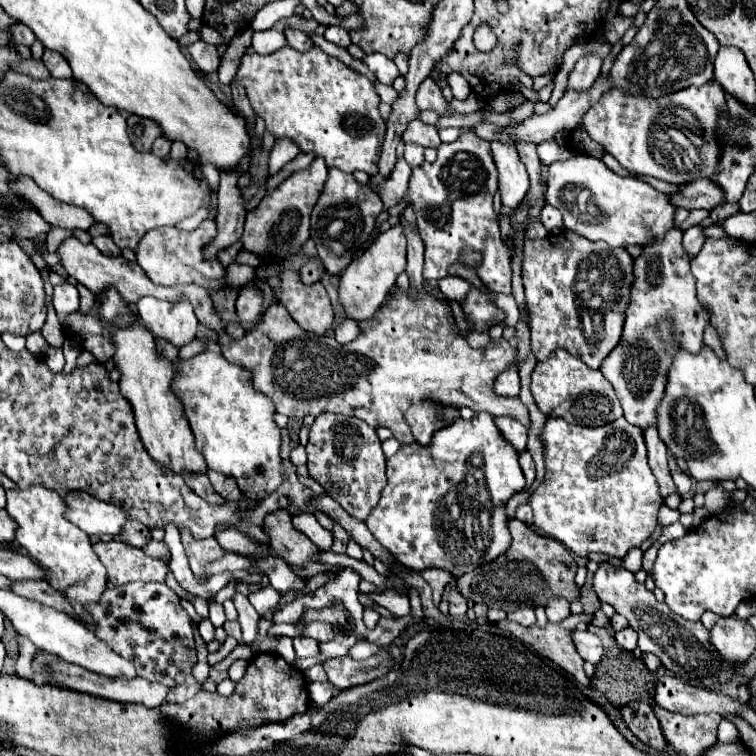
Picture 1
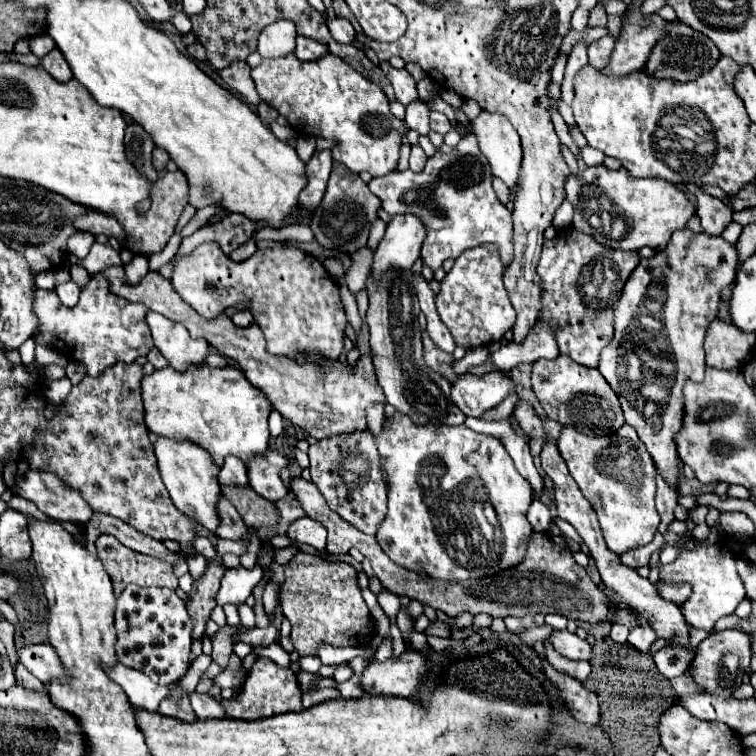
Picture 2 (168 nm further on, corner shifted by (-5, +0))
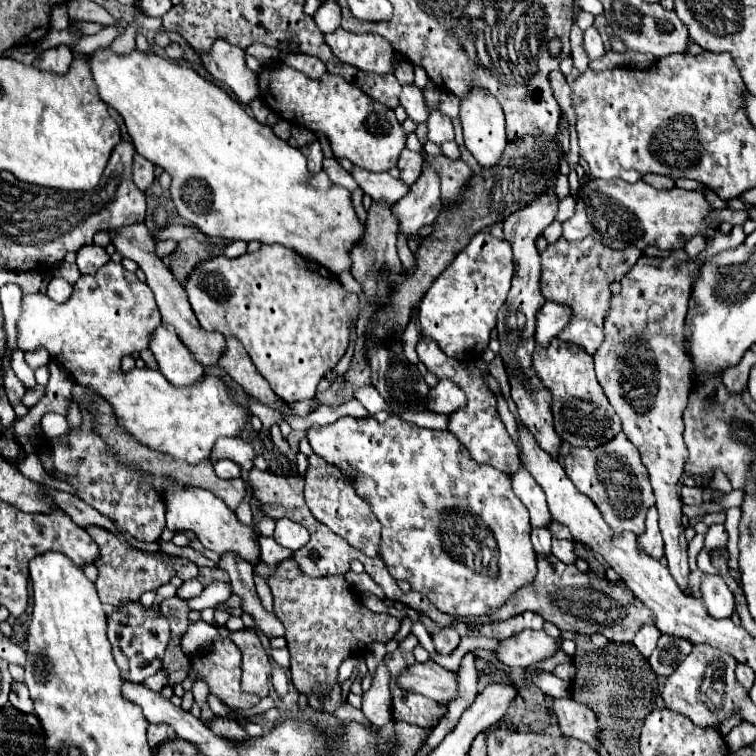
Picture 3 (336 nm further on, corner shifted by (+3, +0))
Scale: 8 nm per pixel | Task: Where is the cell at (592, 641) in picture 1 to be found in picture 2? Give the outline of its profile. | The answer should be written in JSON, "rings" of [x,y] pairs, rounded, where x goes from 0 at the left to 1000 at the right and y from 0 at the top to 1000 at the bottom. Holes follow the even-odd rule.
{"rings":[[[750,832],[734,835],[729,840],[729,851],[742,866],[747,866],[753,872],[782,874],[782,869],[784,869],[784,856],[774,845],[769,845],[763,837],[753,837]]]}

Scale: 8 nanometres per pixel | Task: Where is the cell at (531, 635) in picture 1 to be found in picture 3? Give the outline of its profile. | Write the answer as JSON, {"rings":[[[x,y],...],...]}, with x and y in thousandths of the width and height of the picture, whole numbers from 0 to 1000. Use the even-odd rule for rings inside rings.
{"rings":[[[734,925],[734,933],[731,933],[731,940],[739,951],[739,964],[742,964],[742,972],[747,975],[761,975],[776,985],[782,985],[787,993],[792,991],[790,983],[792,983],[792,956],[790,956],[790,946],[758,927],[758,925]]]}

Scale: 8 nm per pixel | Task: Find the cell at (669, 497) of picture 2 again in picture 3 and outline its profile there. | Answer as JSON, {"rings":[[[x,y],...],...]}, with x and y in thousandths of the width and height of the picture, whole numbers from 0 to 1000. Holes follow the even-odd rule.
{"rings":[[[861,671],[856,679],[856,702],[843,710],[843,721],[845,721],[845,729],[851,729],[866,739],[877,737],[877,713],[874,713],[874,702],[869,694],[869,673],[866,671]]]}

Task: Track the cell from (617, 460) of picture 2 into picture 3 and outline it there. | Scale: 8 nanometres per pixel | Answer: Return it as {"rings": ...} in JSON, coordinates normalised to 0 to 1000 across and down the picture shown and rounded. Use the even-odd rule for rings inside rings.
{"rings":[[[824,573],[792,594],[755,594],[755,599],[747,604],[747,623],[761,644],[790,668],[811,702],[837,702],[840,708],[853,702],[853,681],[858,671],[866,668],[866,655],[843,591]]]}

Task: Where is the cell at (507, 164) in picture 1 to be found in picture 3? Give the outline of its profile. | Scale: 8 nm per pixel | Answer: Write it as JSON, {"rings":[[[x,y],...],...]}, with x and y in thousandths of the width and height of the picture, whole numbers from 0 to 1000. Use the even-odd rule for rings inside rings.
{"rings":[[[623,115],[618,126],[610,131],[610,165],[612,165],[612,181],[615,194],[623,200],[623,205],[634,213],[636,221],[655,221],[663,213],[665,197],[671,192],[668,181],[668,152],[660,139],[660,134],[636,115]]]}

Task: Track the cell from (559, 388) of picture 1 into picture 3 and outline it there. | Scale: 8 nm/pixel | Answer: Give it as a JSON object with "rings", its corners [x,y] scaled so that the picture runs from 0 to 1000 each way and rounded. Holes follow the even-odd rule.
{"rings":[[[739,446],[726,451],[726,459],[710,462],[705,470],[705,483],[721,507],[721,512],[731,522],[731,554],[734,567],[745,583],[755,591],[795,591],[813,581],[821,573],[821,557],[803,530],[795,509],[790,507],[784,491],[784,472],[766,456],[750,454]]]}

